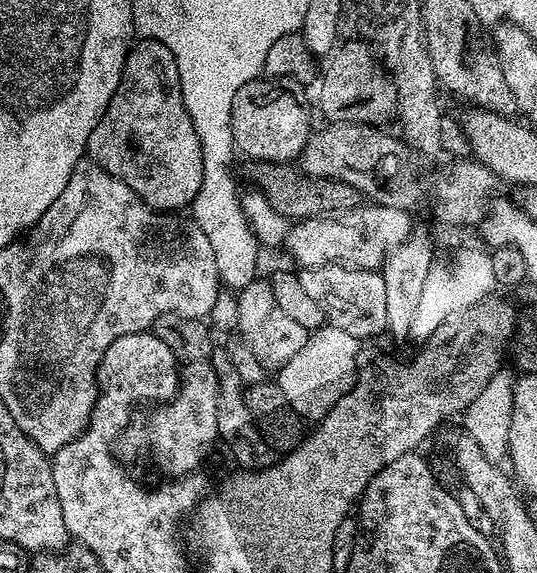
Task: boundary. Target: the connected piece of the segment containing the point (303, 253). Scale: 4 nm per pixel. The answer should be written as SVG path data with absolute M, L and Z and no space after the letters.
M362 203L356 205L353 209L340 209L334 213L326 213L323 217L303 217L294 220L292 224L288 226L288 233L285 236L283 242L284 248L289 248L289 253L298 261L298 266L312 267L314 265L350 265L352 269L371 269L374 271L380 270L381 265L384 263L386 254L390 250L395 249L397 246L404 244L406 239L410 236L411 228L409 229L409 217L410 214L403 209L396 209L395 207L387 207L386 205L374 205L372 203Z

